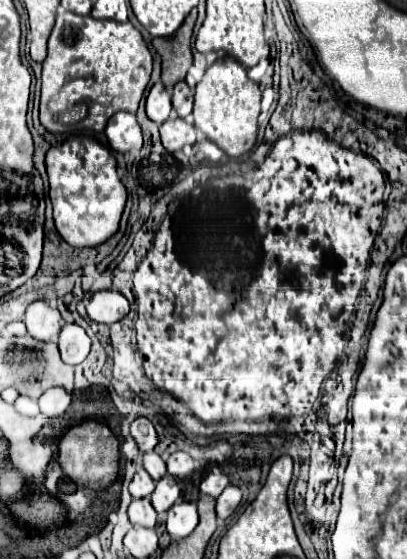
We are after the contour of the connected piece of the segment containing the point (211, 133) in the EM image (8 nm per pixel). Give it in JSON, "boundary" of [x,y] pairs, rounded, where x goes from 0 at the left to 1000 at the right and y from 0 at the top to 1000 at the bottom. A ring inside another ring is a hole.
{"boundary":[[[548,98],[504,127],[499,141],[479,156],[479,227],[558,277],[592,281],[622,267],[631,249],[636,181],[641,163],[631,148],[607,138],[602,120],[592,120],[572,102]]]}

